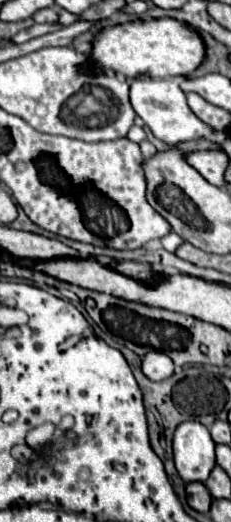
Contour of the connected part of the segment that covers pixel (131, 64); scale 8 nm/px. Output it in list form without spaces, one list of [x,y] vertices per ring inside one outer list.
[[[163,17],[149,21],[133,21],[125,25],[105,27],[93,41],[91,73],[95,71],[121,71],[127,77],[175,77],[191,75],[205,61],[205,43],[195,29],[189,29],[185,23]]]

